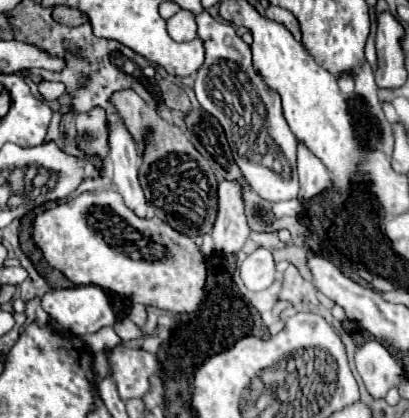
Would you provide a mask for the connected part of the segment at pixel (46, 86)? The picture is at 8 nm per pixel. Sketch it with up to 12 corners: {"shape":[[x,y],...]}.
{"shape":[[41,80],[39,92],[43,98],[61,98],[65,92],[63,82]]}

